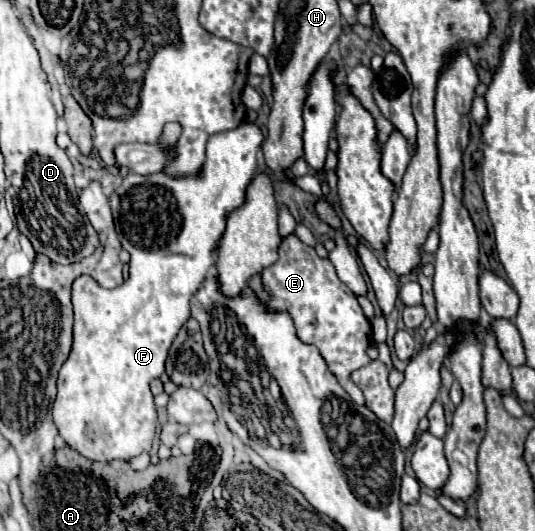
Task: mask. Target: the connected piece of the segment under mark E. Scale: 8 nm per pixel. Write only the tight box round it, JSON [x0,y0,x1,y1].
[262,234,370,404]

